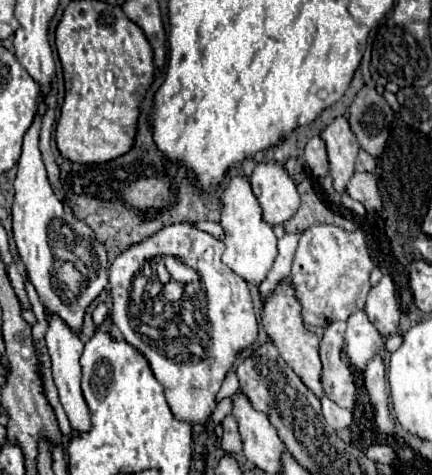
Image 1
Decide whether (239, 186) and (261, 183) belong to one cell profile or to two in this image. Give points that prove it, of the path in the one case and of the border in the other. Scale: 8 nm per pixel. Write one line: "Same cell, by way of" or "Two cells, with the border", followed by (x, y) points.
Two cells, with the border (249, 179), (252, 191), (262, 208), (264, 221), (273, 228)

